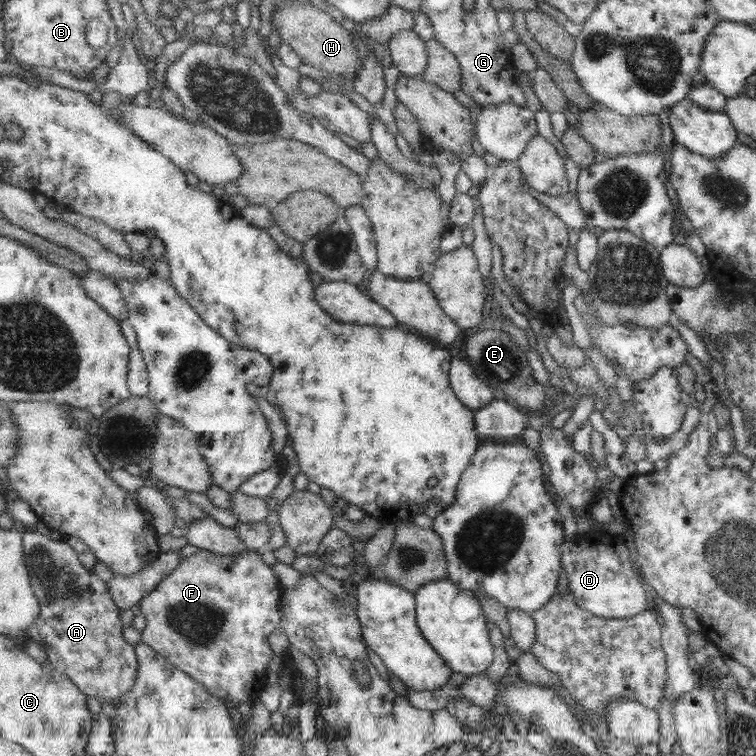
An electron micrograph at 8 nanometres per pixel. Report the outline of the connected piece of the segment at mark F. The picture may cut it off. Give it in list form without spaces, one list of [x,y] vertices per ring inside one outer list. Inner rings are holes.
[[[200,549],[199,552],[193,553],[188,557],[181,559],[181,564],[168,574],[161,583],[155,588],[155,591],[146,595],[139,608],[141,615],[147,619],[147,625],[142,632],[142,642],[152,647],[158,654],[164,655],[176,668],[185,671],[191,678],[197,679],[211,694],[217,695],[221,700],[228,698],[238,704],[243,702],[253,703],[259,697],[259,694],[265,690],[265,686],[272,682],[273,677],[267,672],[267,667],[271,658],[274,656],[273,648],[269,644],[269,636],[273,630],[279,630],[284,614],[282,610],[283,589],[273,572],[271,565],[267,564],[262,554],[253,549],[248,549],[246,552],[239,552],[233,556],[223,556],[205,549]]]

